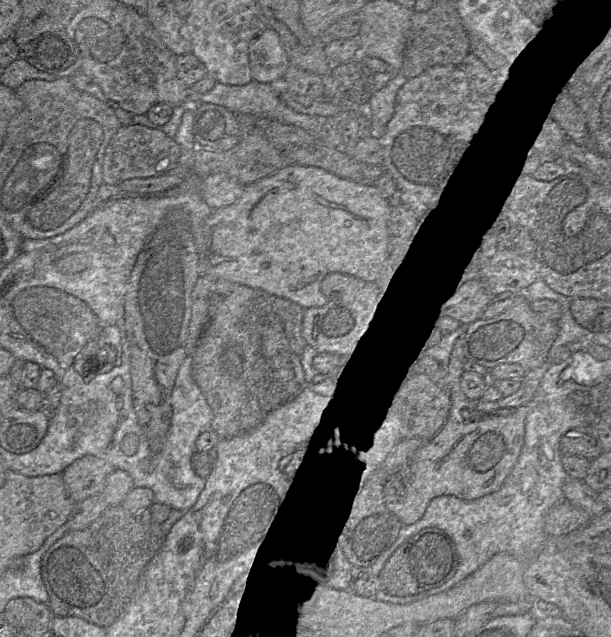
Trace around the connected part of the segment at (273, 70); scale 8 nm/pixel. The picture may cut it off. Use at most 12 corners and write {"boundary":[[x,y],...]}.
{"boundary":[[266,28],[251,42],[253,79],[283,79],[291,64],[280,36]]}

